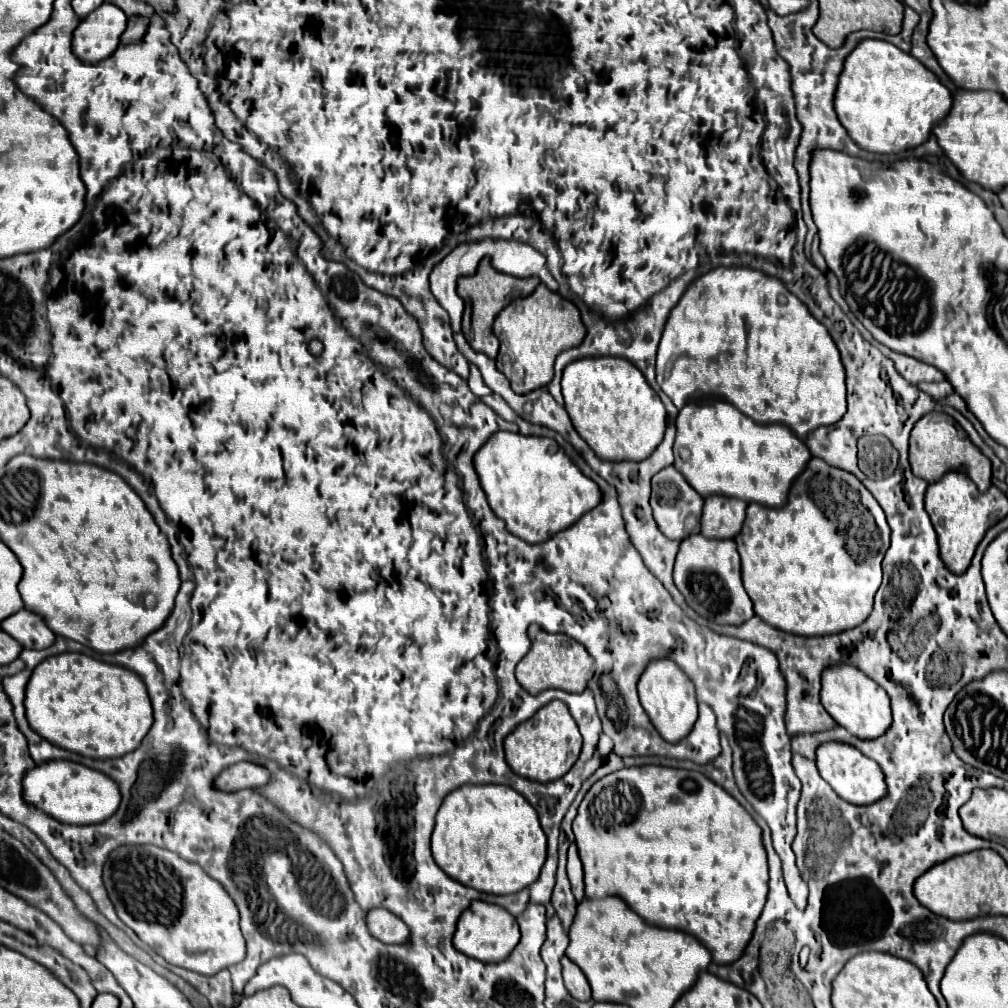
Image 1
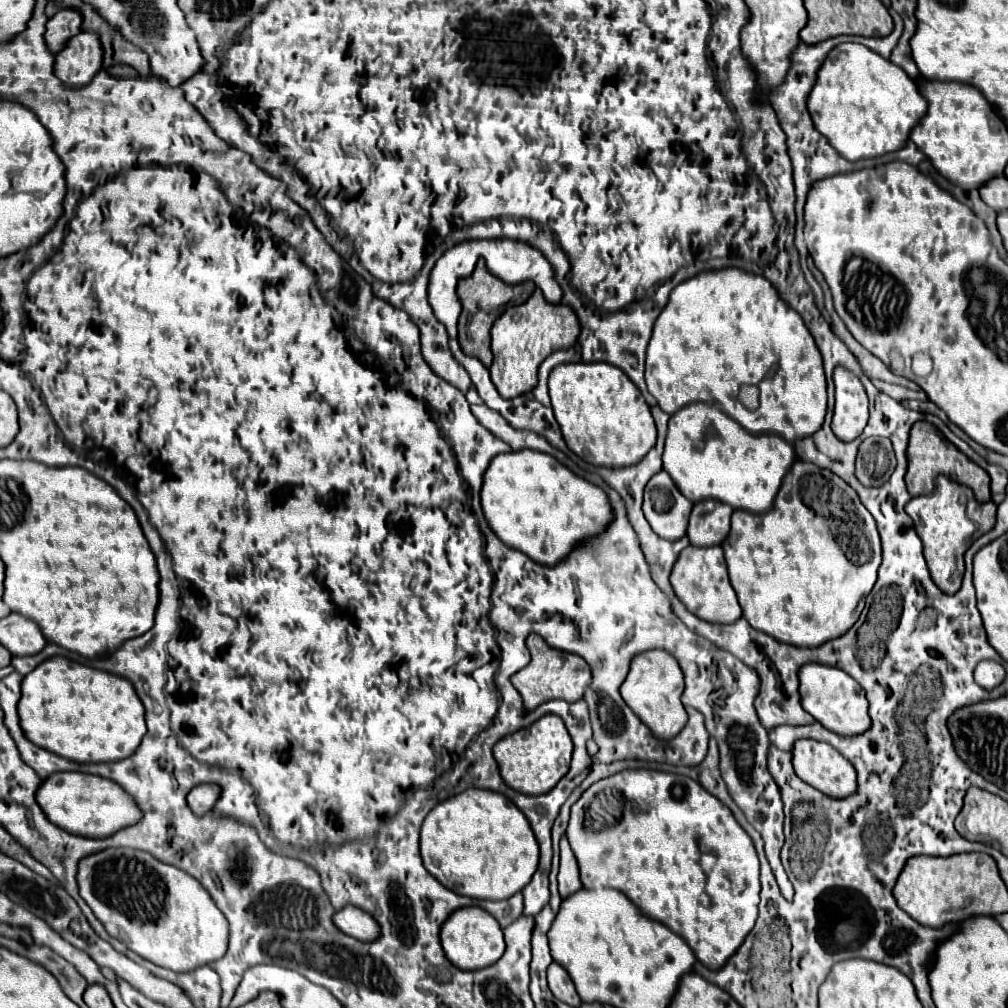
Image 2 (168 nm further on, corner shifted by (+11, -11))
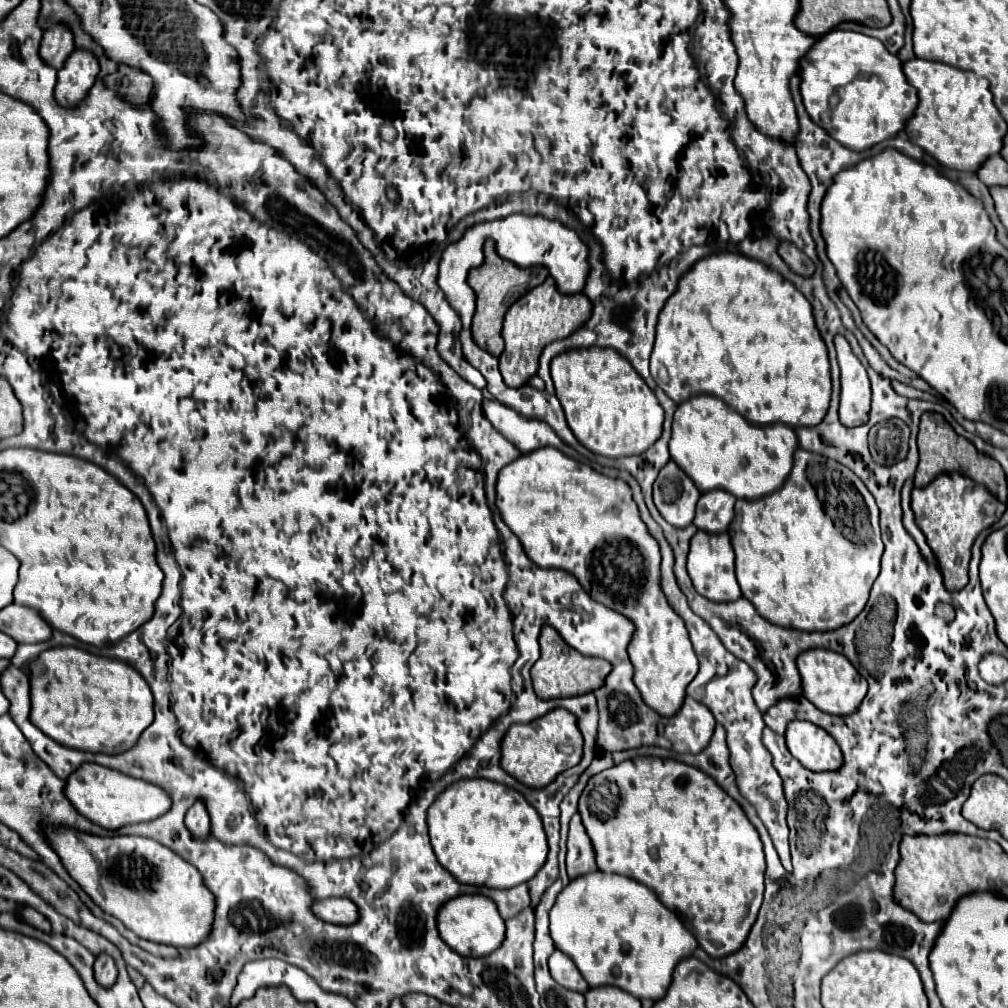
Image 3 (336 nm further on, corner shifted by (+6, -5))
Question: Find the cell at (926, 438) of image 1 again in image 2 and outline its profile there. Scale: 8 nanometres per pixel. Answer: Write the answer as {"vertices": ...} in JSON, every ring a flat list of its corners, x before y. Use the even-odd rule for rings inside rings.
{"vertices":[[917,421,911,427,909,433,909,445,907,445,907,475,905,475,905,483,907,489,913,497,917,495,929,495,933,491,933,483,937,475,945,475,957,483,963,483,967,487,973,489,975,499,979,503,985,503,991,499,991,491,989,491,989,475,975,465,969,457,965,457,953,443,949,443,945,437,941,437,939,433,935,433,937,429,925,421]]}

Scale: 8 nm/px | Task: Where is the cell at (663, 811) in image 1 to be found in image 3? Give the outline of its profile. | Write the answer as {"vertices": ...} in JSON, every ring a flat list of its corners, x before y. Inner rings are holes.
{"vertices":[[626,759,588,781,578,811,594,841,600,871,620,873,650,887,696,935,708,955,726,957,742,947,762,905,766,861,760,835,744,809,712,777,676,759]]}

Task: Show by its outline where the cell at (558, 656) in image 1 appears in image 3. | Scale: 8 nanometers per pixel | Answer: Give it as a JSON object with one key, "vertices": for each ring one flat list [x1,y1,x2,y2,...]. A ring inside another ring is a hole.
{"vertices":[[550,625,542,627,540,647,542,647,542,655,532,667,534,691,540,699,554,699,554,697,570,697,570,695,590,693,590,691,602,687,604,679,612,671,612,665,608,661,580,655,576,649,572,649,568,643,564,643,560,633]]}

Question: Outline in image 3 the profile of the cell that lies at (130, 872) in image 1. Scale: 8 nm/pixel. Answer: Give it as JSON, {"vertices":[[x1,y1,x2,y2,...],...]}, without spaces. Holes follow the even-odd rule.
{"vertices":[[42,825,42,831,46,833,46,841,56,849,70,877,74,877,74,881,90,895,90,899,104,913,120,919,138,937,172,947,194,947,208,937,214,915,214,895,210,895,210,891,204,887,196,867,186,863,182,857,174,855,168,847,146,837,98,837,66,825]]}

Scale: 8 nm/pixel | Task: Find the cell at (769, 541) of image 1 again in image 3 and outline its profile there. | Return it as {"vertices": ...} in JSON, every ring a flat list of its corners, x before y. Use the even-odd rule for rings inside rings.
{"vertices":[[796,449,794,467,786,483,774,493,746,501,736,501,736,519,730,525,730,539,736,551,736,577,742,595,752,601,756,611,780,627,800,629,800,631,832,631,850,623,864,607,870,595,870,587,880,573,880,557,884,545,880,539,878,521,874,521,874,539,868,545,858,545,848,541,832,519,826,515,822,501,816,495,816,485,824,485,820,473,828,469,828,459,810,453,806,449],[810,469,818,469,818,481,810,479]]}

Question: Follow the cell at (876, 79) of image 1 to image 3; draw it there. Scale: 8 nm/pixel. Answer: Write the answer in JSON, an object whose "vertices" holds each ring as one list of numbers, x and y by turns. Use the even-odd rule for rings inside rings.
{"vertices":[[834,29,822,35,820,39,816,39,816,43,808,49,808,53,798,61,798,75,800,75,802,101,810,119,822,129,826,129,830,137,834,137,836,141,840,141,842,145,854,151,870,149,872,145,894,137,898,131,904,129,904,123,910,119,910,115,918,105,916,89,906,81,906,75,902,71,902,61,896,55,888,53,888,49,878,39,872,39,856,31],[834,93,840,95,840,103,832,109,830,123,822,123,820,115,828,109,828,99]]}

